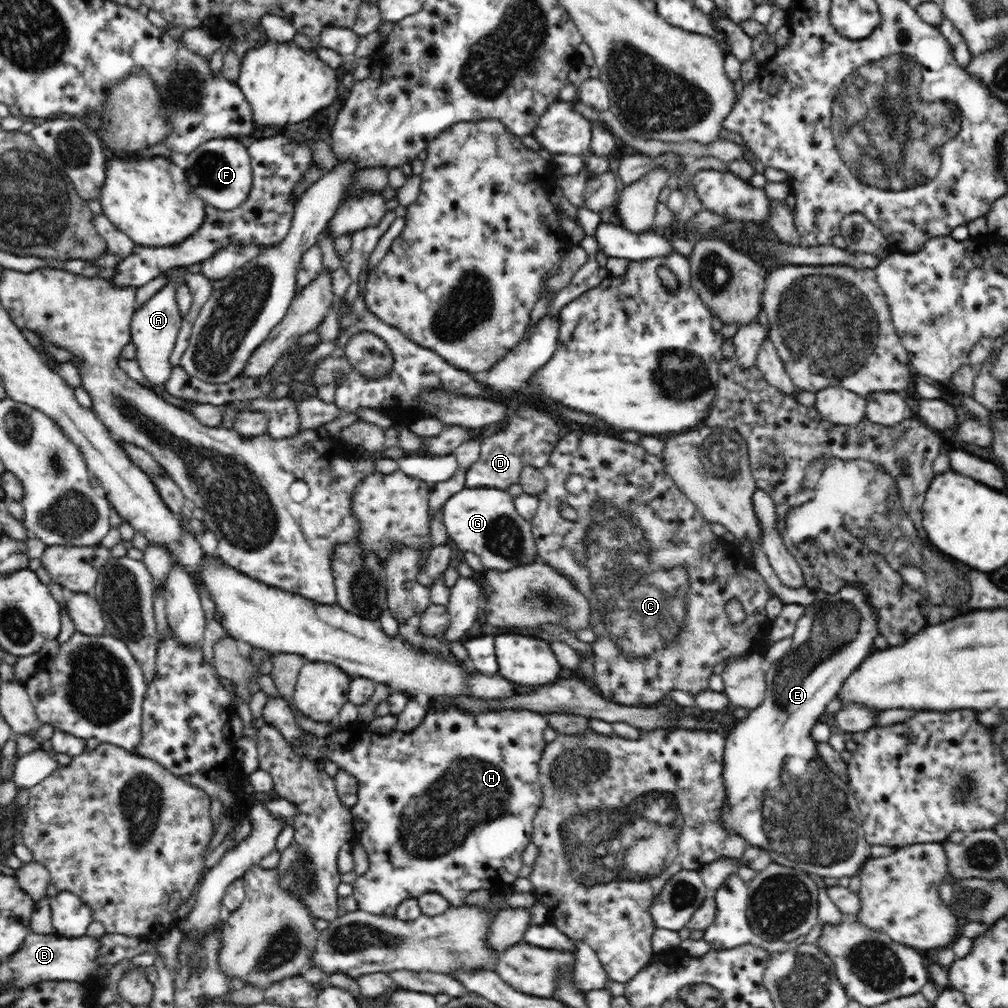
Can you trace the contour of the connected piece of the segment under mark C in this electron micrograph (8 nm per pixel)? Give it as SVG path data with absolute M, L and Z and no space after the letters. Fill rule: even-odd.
M586 428L584 430L576 430L568 432L558 441L554 452L550 454L549 464L542 467L542 474L547 477L548 486L538 496L538 508L535 516L531 520L532 535L537 546L537 553L554 569L566 575L574 587L580 593L588 597L590 601L590 622L588 626L596 634L596 640L590 644L593 647L595 684L593 688L604 698L614 701L618 704L626 706L655 706L659 704L662 698L667 697L670 690L683 690L691 696L708 689L708 679L712 676L714 666L718 663L725 662L730 656L740 656L760 652L764 649L769 630L771 629L771 621L767 617L765 608L768 599L773 593L768 588L768 584L754 568L752 562L743 557L742 550L739 545L730 541L730 538L724 540L718 534L712 532L711 524L708 523L696 508L696 505L688 500L688 497L676 486L676 483L666 474L664 461L658 456L648 454L641 445L632 444L616 435L609 435L598 431L591 431ZM570 474L580 474L588 483L588 487L581 495L574 497L564 486L566 479ZM562 503L572 505L578 511L577 520L570 521L564 517L560 517L559 506ZM730 598L735 598L744 609L746 618L741 623L732 623L726 615L726 602Z

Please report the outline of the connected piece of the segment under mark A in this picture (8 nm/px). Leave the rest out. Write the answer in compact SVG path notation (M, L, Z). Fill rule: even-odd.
M175 267L168 272L170 274L168 283L142 306L137 306L130 324L131 340L136 347L135 359L146 380L154 385L150 390L159 398L164 398L168 394L163 385L170 378L172 368L169 358L182 322L182 312L177 305L176 290L179 284L185 283L187 275L186 267Z

